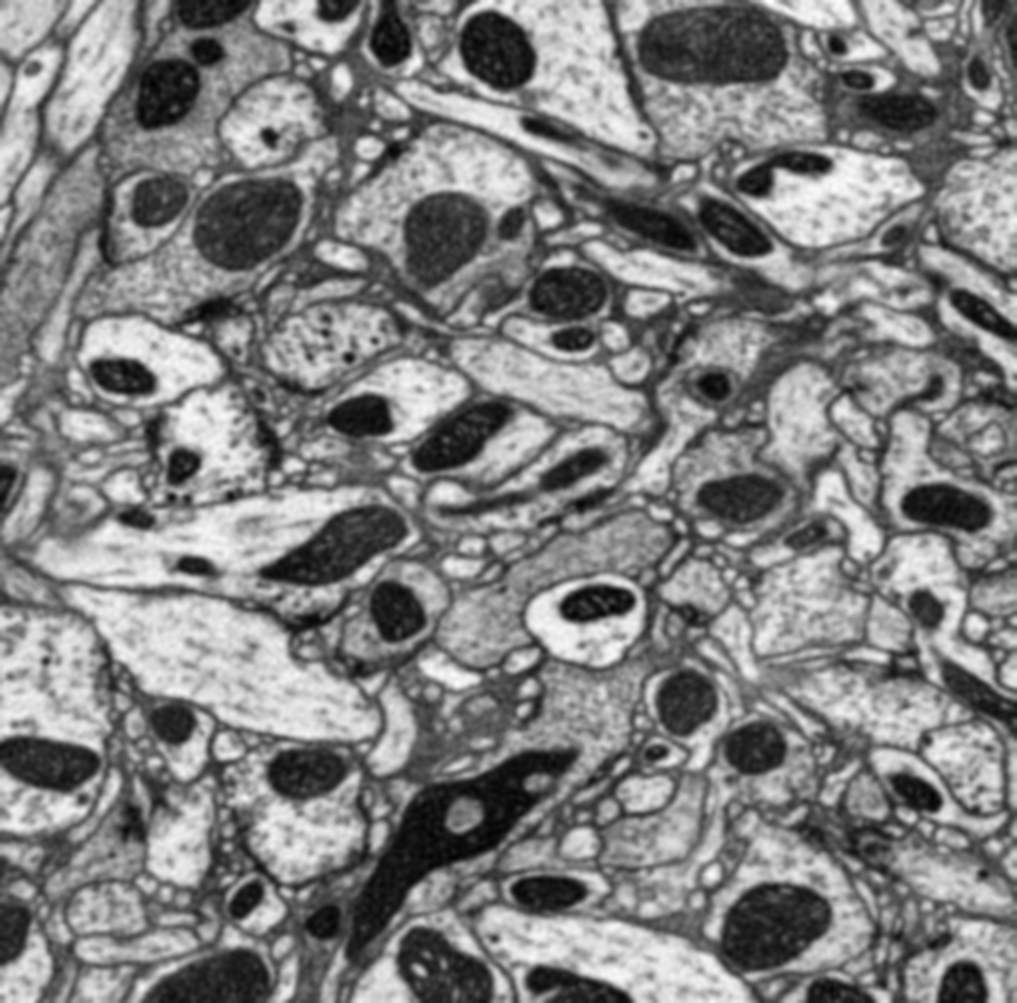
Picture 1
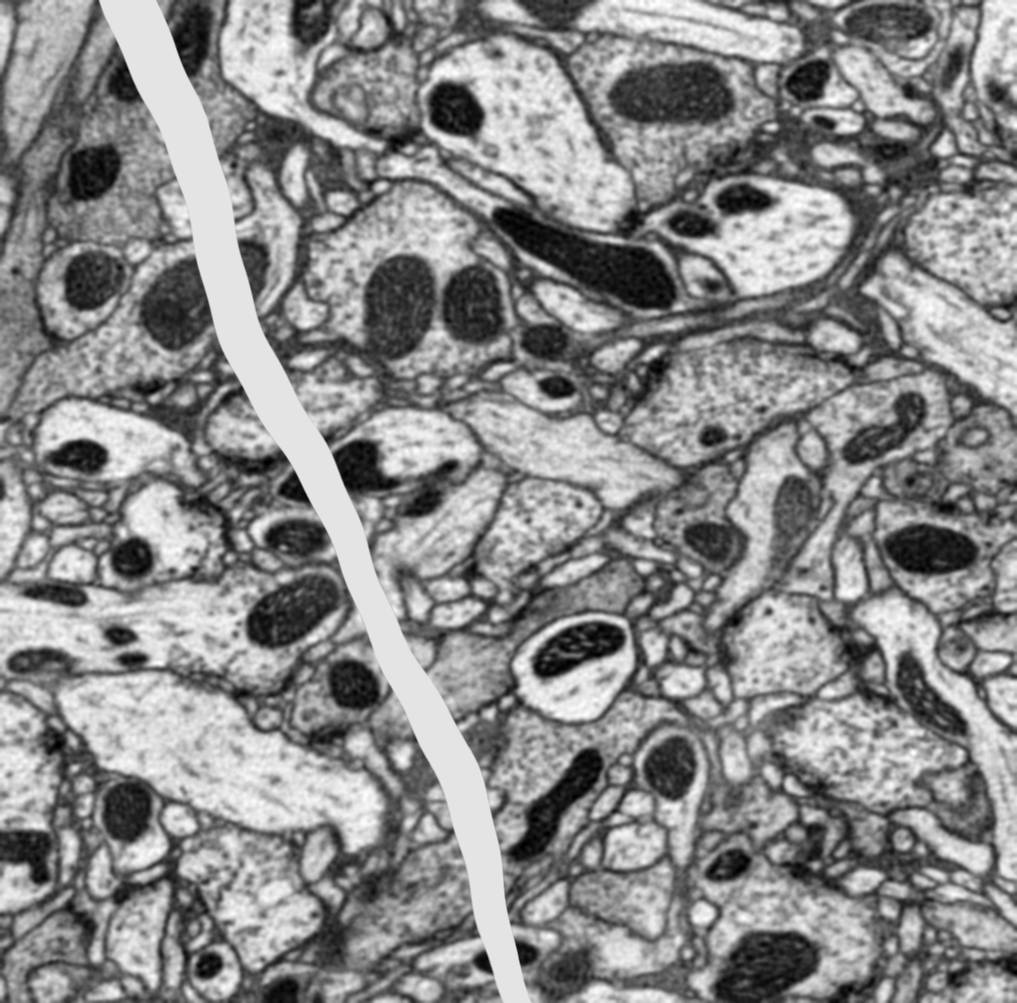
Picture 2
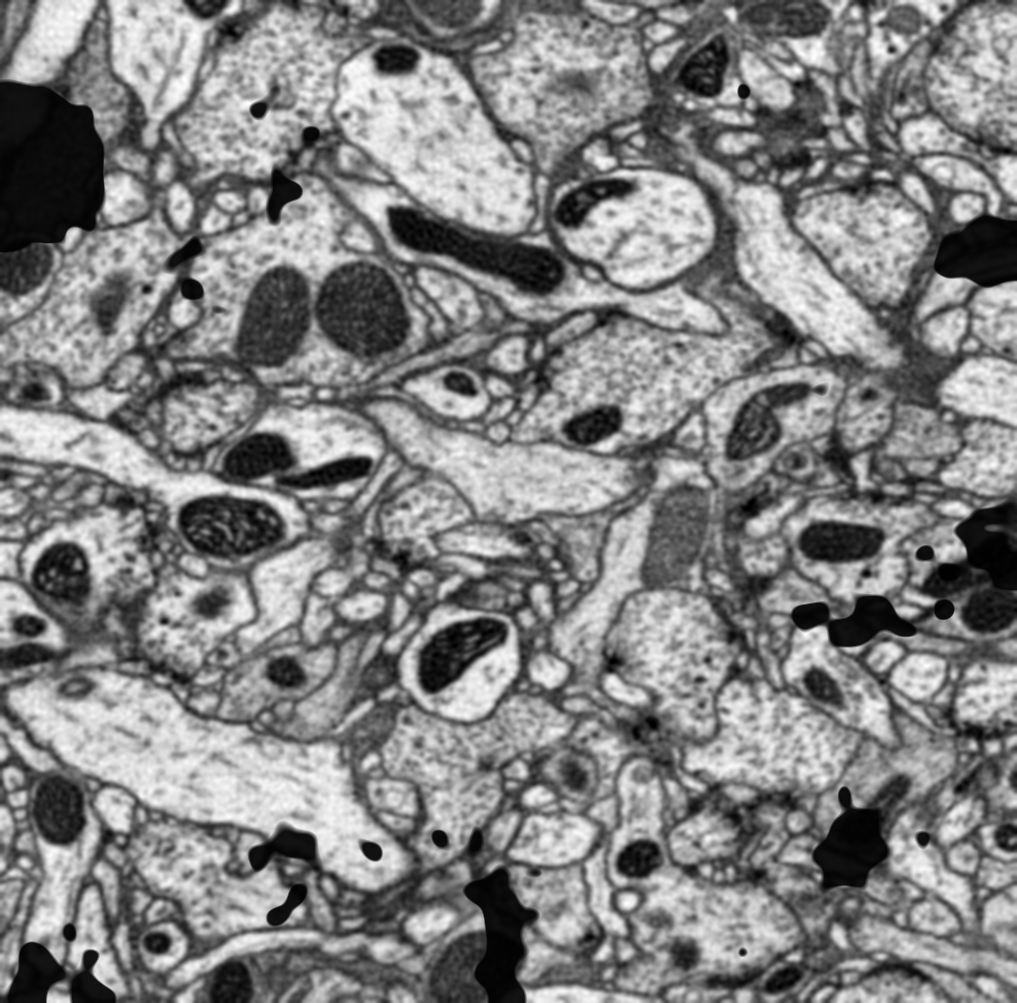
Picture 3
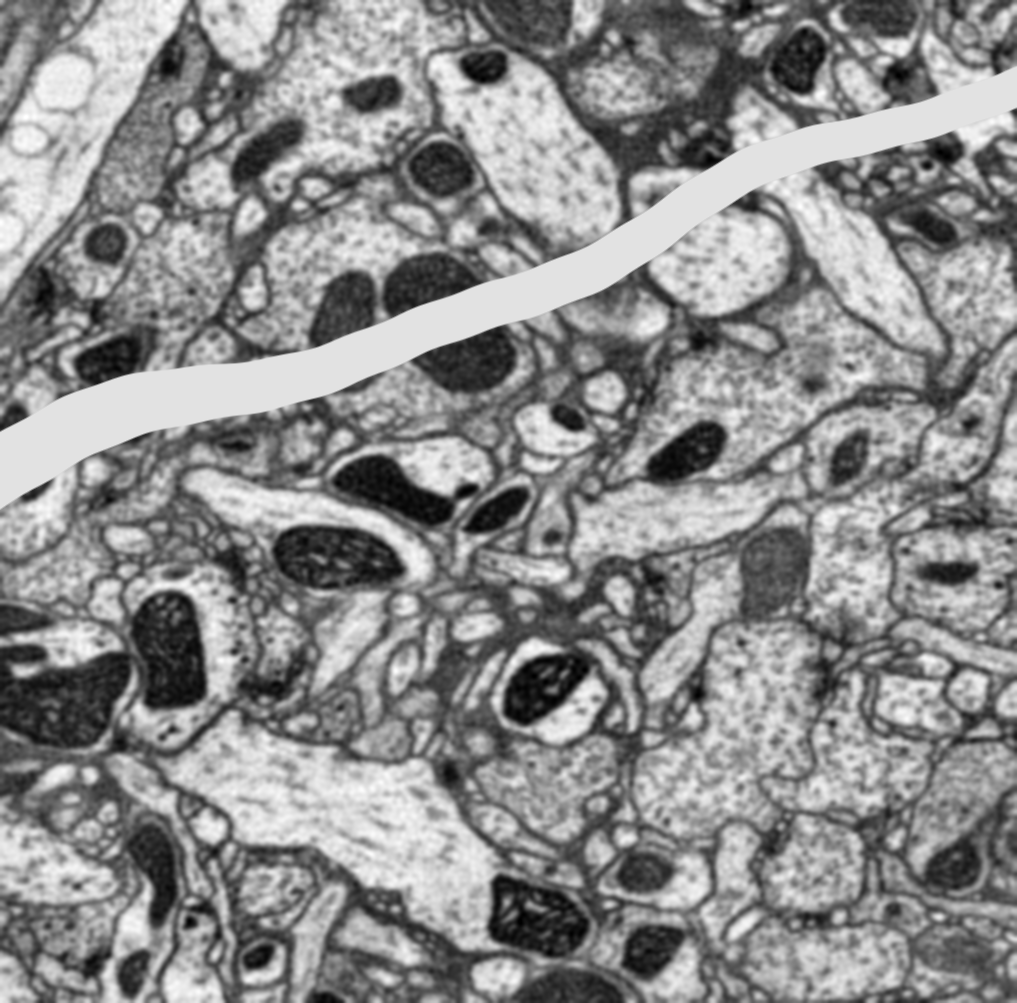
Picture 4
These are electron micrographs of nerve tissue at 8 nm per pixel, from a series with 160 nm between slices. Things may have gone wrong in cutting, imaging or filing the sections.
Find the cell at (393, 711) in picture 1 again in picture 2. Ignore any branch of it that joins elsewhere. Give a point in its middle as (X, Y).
(320, 849)

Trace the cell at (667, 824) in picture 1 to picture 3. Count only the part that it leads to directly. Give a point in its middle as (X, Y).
(553, 902)

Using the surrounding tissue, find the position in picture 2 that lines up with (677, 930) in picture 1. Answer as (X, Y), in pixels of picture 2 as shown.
(656, 981)

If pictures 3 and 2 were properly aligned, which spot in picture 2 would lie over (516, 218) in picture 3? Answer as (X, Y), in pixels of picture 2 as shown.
(619, 224)

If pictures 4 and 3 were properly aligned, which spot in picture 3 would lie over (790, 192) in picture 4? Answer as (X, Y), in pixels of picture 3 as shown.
(690, 161)

